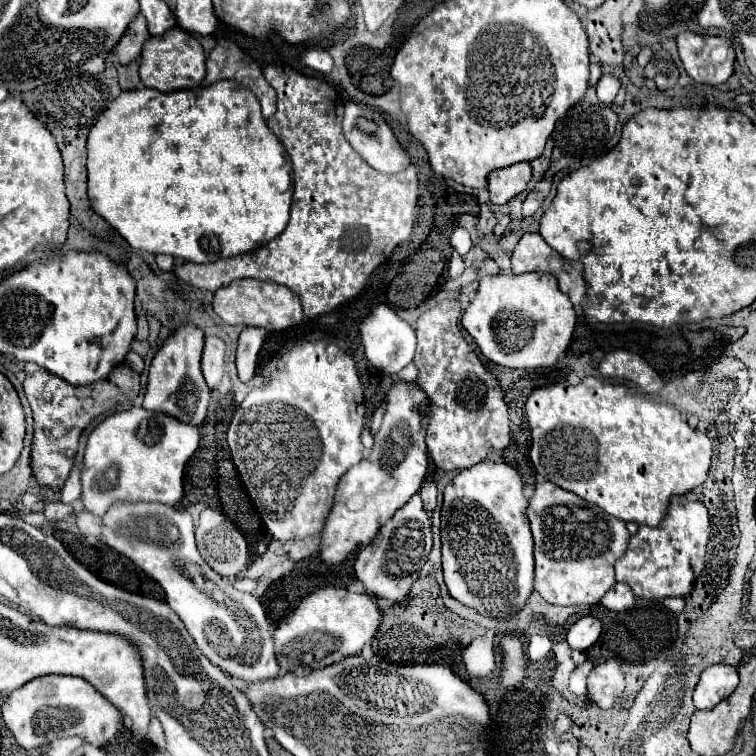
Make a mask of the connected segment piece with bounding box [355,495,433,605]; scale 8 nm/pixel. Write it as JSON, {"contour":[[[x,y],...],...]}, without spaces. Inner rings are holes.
{"contour":[[[413,495],[407,505],[403,505],[377,533],[371,545],[363,547],[355,557],[355,575],[365,583],[367,593],[375,597],[385,597],[397,603],[407,603],[411,585],[427,561],[433,547],[433,533],[429,513],[423,509],[419,495]]]}

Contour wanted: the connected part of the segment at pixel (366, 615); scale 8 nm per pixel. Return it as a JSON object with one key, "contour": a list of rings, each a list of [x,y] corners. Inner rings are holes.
{"contour":[[[341,587],[317,589],[307,595],[273,633],[279,667],[283,673],[295,673],[299,665],[303,665],[303,671],[329,667],[349,655],[361,653],[361,649],[373,639],[379,625],[381,609],[371,595],[357,595]]]}

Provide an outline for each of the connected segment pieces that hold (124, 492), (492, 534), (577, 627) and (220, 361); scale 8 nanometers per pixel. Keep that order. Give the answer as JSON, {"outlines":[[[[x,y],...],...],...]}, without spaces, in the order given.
{"outlines":[[[[133,407],[107,417],[87,439],[81,471],[83,509],[103,517],[107,507],[119,501],[145,501],[173,507],[183,497],[185,463],[197,447],[197,429],[167,415],[145,411],[143,407]]],[[[481,461],[471,469],[463,469],[447,487],[441,509],[441,541],[443,541],[443,575],[449,595],[477,613],[493,619],[513,619],[533,593],[535,559],[533,537],[527,519],[529,501],[523,495],[519,473],[507,463]]],[[[583,617],[571,625],[567,631],[567,643],[571,649],[585,651],[589,649],[601,635],[601,623],[595,617]]],[[[207,337],[201,357],[201,369],[209,389],[215,389],[217,383],[221,381],[223,365],[225,365],[225,343],[219,337]]]]}

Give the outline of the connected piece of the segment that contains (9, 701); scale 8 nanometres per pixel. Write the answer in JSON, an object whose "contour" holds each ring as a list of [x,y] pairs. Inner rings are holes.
{"contour":[[[43,675],[39,679],[31,679],[25,687],[19,687],[7,695],[1,705],[1,713],[7,729],[15,737],[15,743],[27,751],[73,735],[101,747],[109,743],[123,725],[123,715],[107,699],[103,699],[93,685],[85,679],[65,675]]]}

